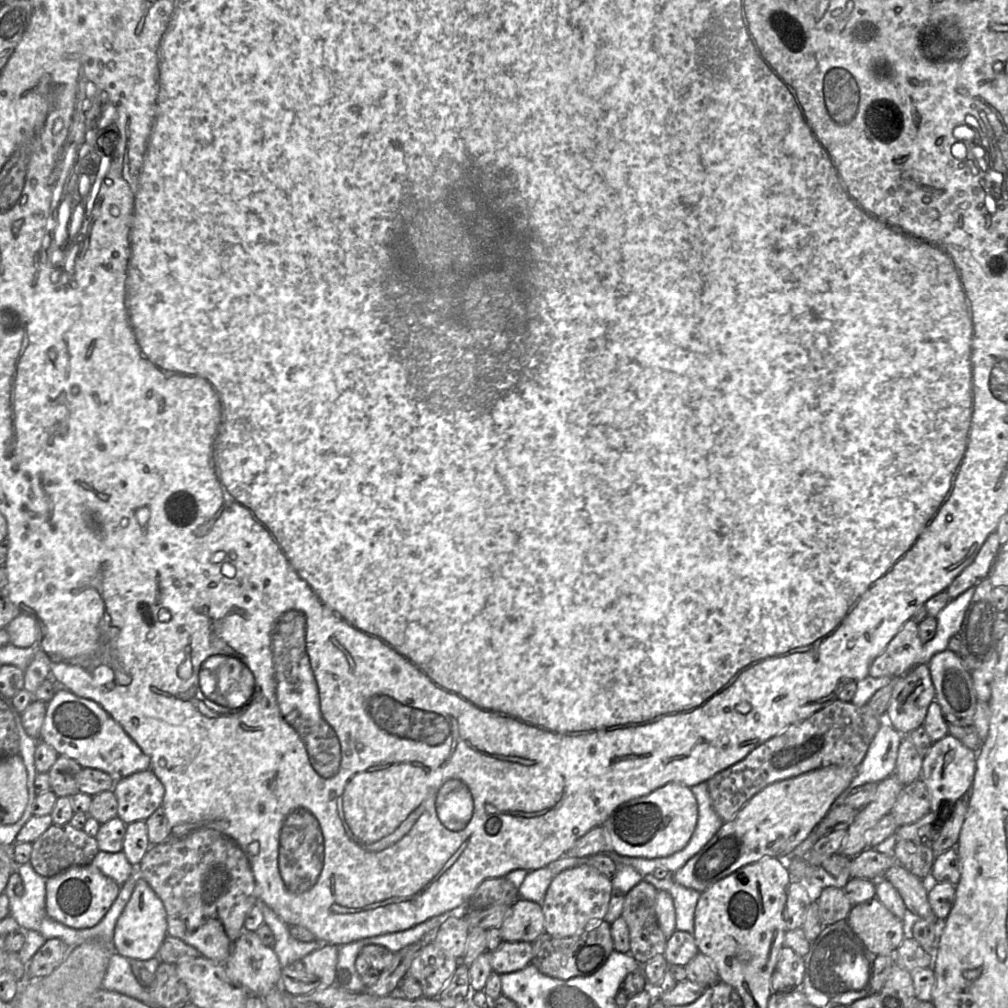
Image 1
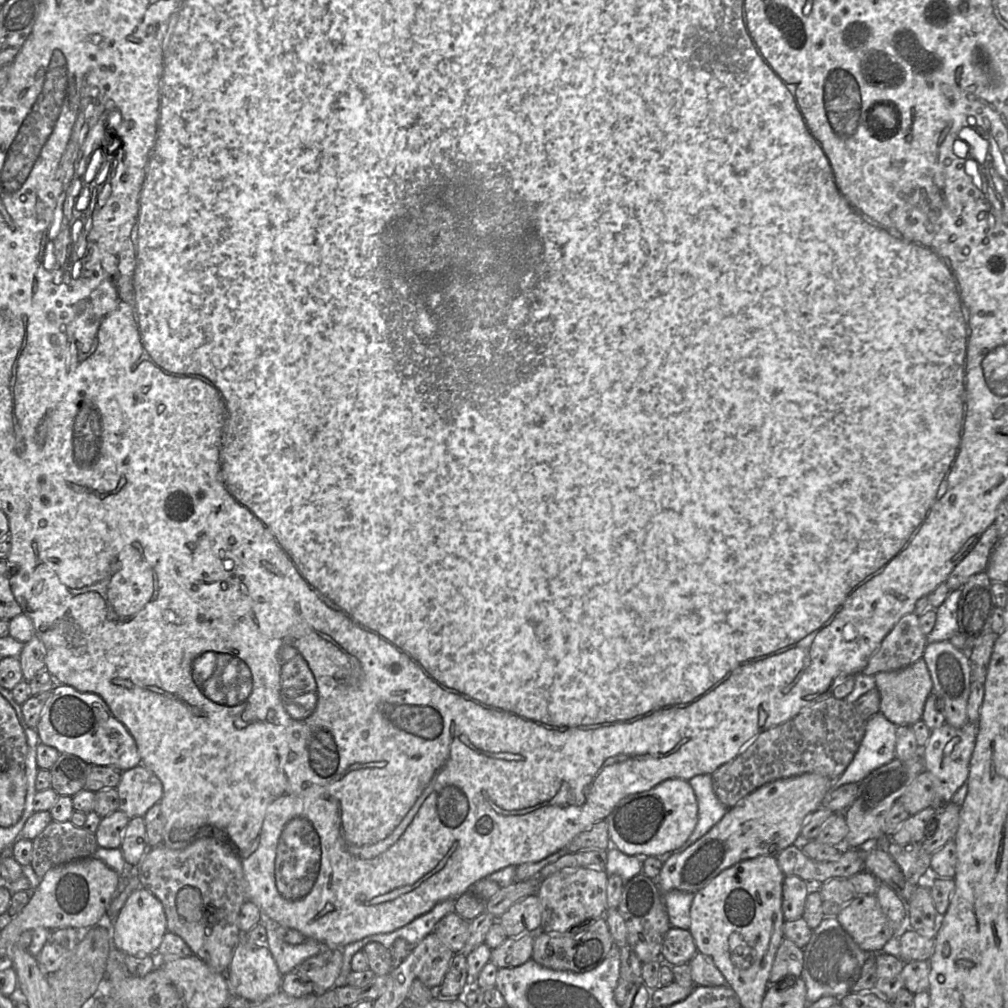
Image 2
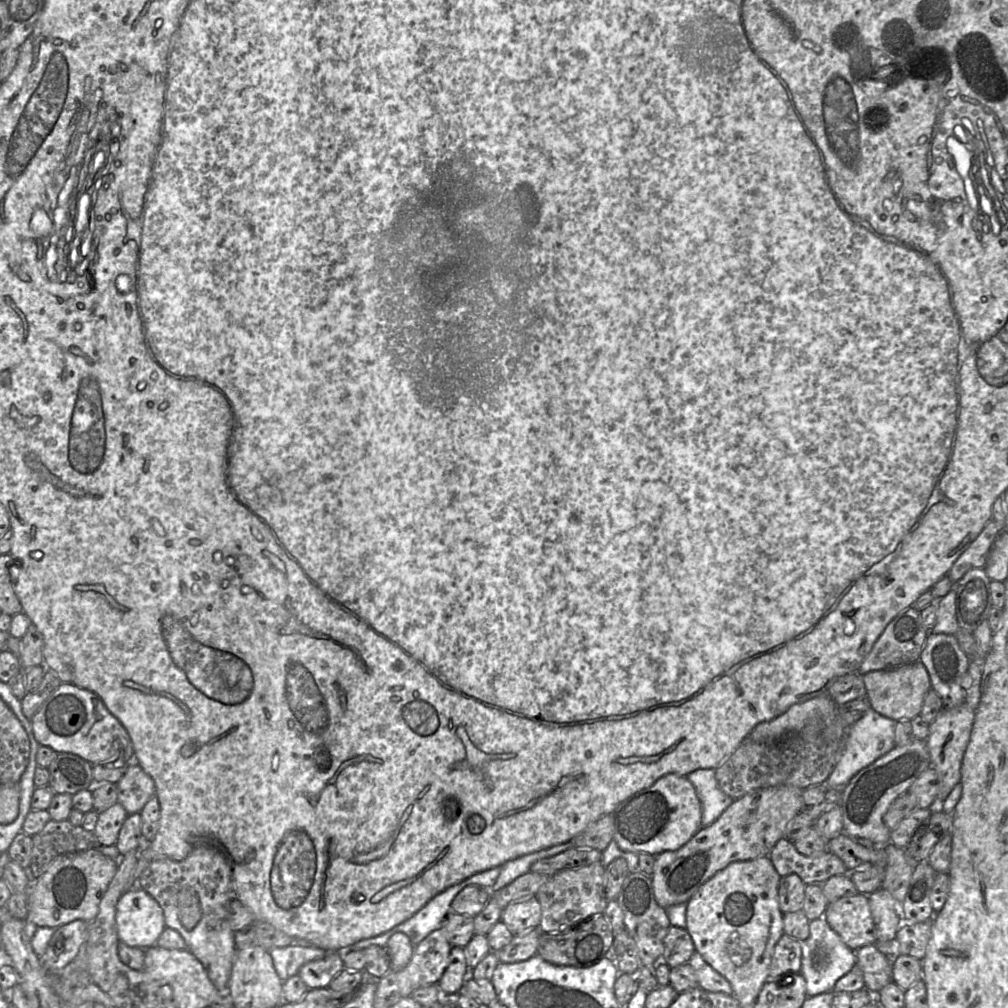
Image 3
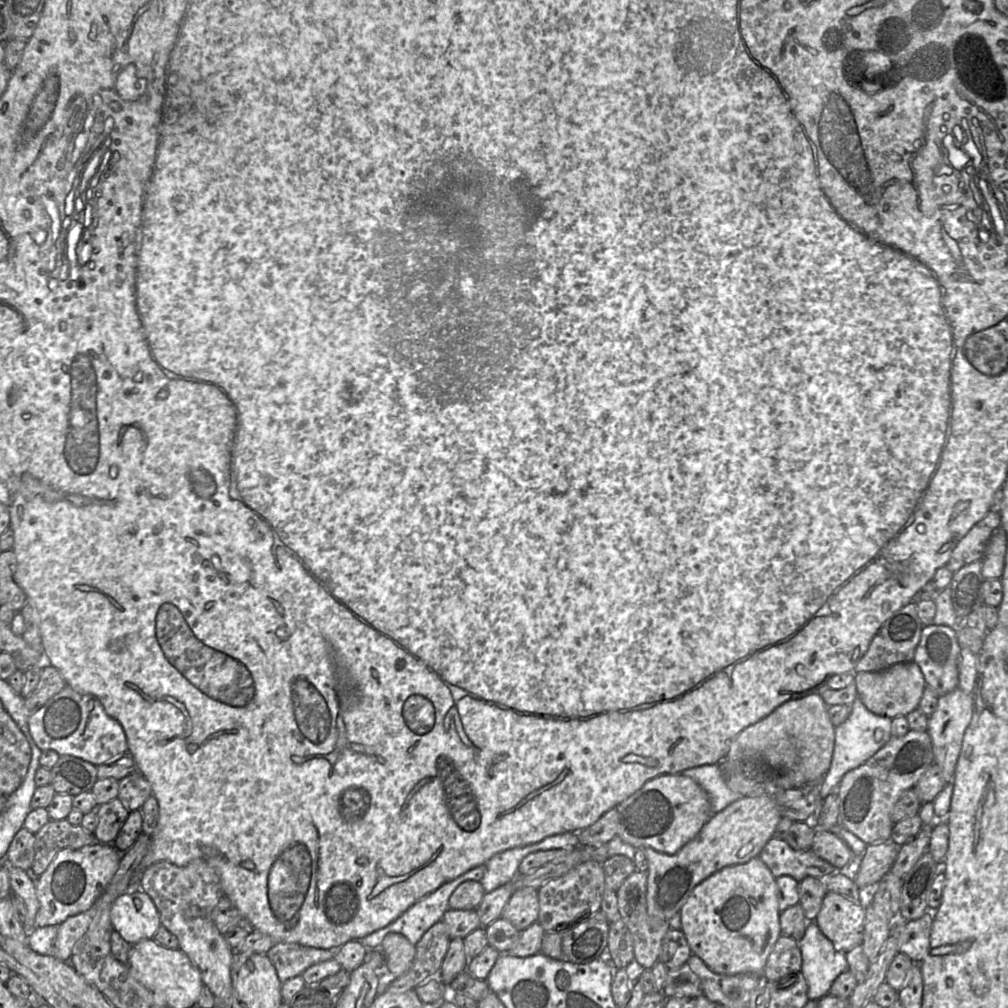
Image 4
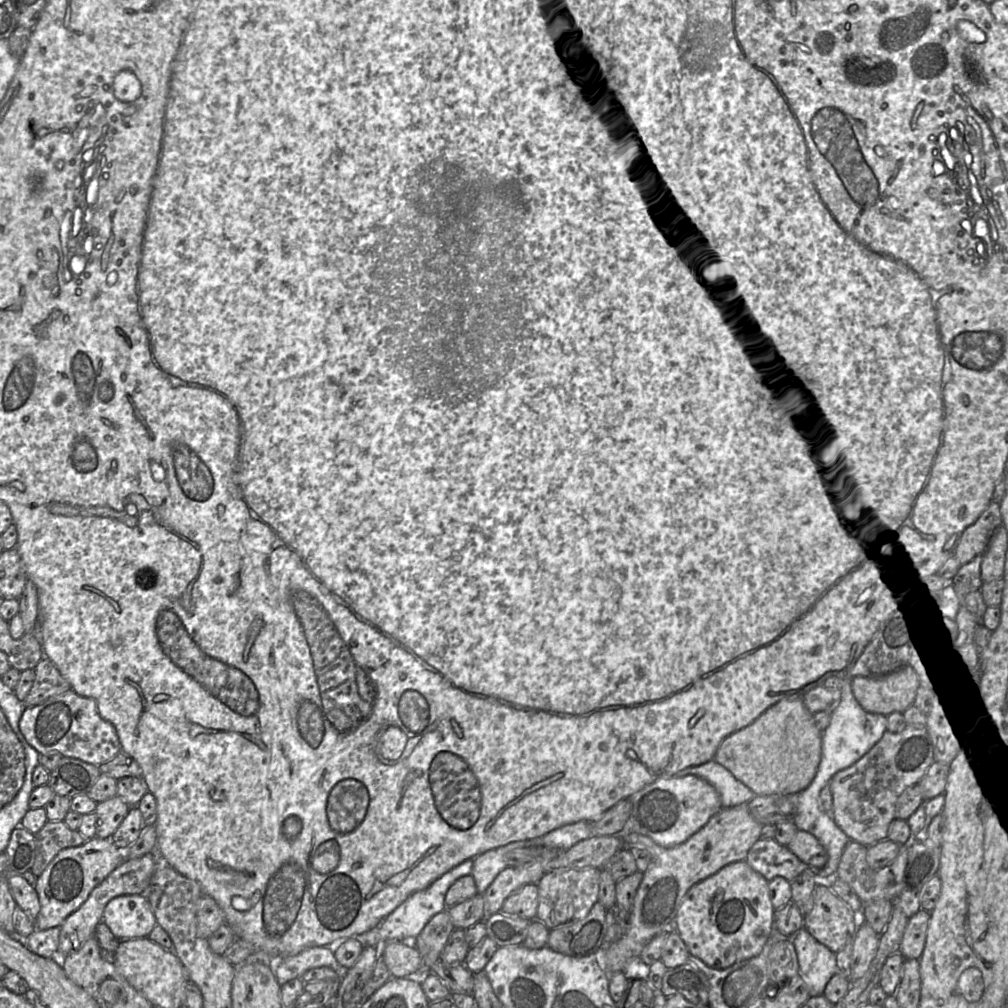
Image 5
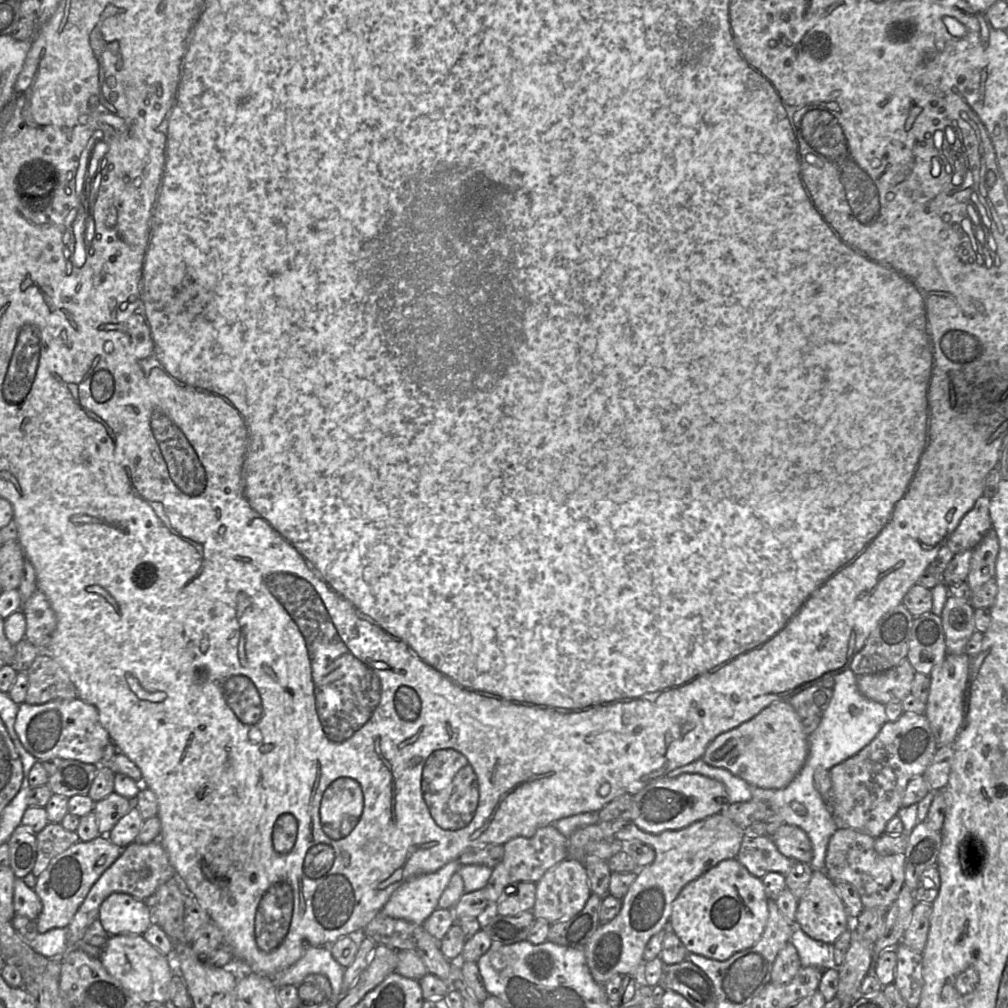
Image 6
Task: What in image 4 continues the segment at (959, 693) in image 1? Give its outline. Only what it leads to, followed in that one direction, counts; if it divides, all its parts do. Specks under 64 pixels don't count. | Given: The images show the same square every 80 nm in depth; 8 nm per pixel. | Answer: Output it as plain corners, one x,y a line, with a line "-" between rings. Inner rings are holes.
930,624
923,626
913,662
921,669
926,685
941,696
959,686
961,647
956,628

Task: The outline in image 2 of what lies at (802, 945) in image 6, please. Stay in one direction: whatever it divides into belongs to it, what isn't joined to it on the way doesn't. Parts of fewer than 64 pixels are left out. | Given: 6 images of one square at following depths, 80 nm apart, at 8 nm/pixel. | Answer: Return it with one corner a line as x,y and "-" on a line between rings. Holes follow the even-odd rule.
824,917
812,930
812,936
803,951
803,970
801,978
806,985
808,1003
822,997
832,996
841,999
853,992
853,987
860,979
862,969
871,955
859,948
851,936
843,929
835,917

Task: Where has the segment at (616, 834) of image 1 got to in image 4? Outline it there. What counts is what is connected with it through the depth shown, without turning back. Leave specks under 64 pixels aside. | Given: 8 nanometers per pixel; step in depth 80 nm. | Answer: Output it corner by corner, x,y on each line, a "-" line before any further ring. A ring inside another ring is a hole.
662,774
648,780
639,790
627,797
616,807
619,813
617,837
634,848
650,847
666,854
678,852
694,839
712,816
708,793
692,778
678,774

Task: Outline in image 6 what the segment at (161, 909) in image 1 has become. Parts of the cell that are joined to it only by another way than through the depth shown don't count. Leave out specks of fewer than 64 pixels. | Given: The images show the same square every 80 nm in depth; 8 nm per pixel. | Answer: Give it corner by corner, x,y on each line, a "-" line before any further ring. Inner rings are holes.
114,892
102,902
99,920
109,935
142,935
152,923
147,904
123,892

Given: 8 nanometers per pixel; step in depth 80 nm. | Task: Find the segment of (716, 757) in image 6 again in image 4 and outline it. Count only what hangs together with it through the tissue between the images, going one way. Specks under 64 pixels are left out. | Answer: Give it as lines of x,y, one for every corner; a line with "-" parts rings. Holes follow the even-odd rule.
819,694
789,700
741,731
732,740
723,760
754,759
765,766
763,757
767,758
780,770
778,791
804,785
819,787
830,767
835,743
835,726
829,718
828,708

